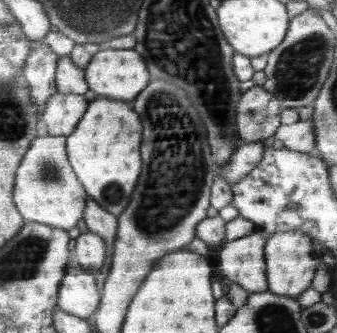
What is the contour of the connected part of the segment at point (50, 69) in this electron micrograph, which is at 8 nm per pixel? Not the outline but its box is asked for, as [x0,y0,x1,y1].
[24,44,62,118]

